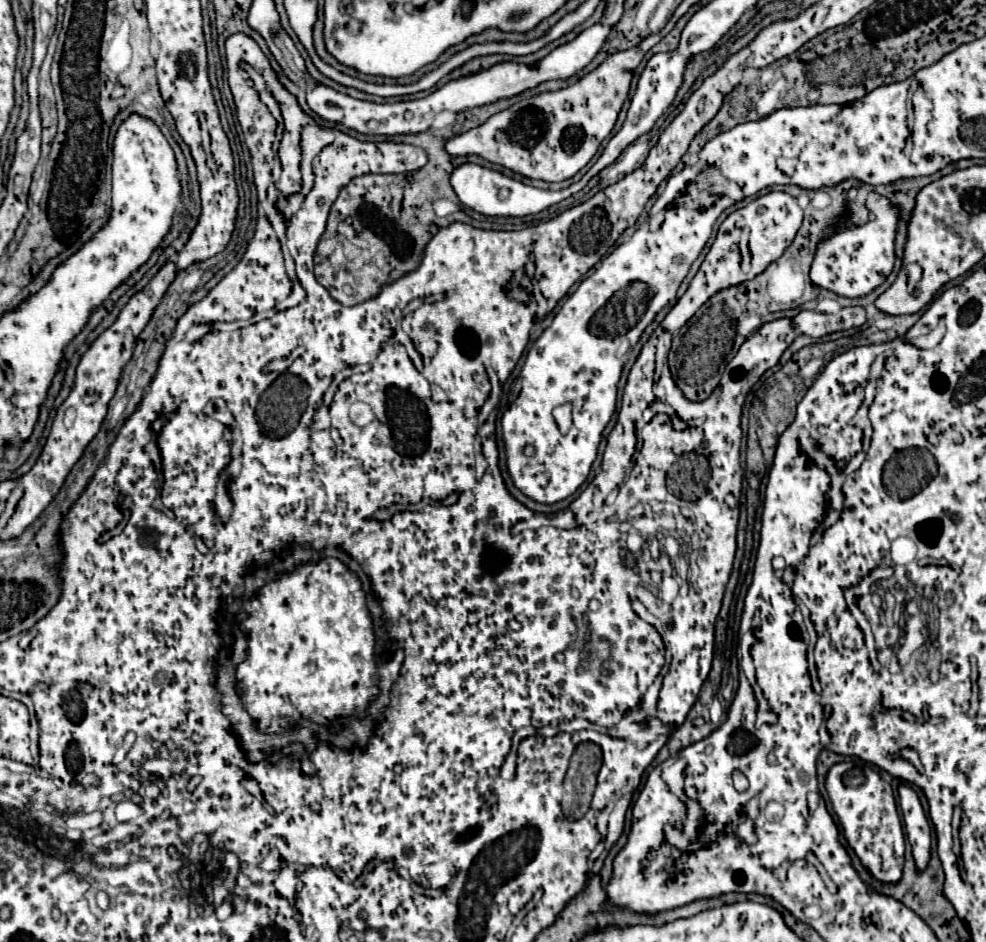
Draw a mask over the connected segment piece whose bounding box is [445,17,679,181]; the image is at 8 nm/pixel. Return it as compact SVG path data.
M671 17L657 35L649 35L635 49L609 55L595 71L581 77L575 85L553 93L541 93L531 99L521 99L513 107L487 119L483 125L449 139L445 143L447 155L479 155L489 163L501 165L529 179L571 179L593 159L605 135L611 133L623 101L629 95L633 71L643 61L643 55L675 27L677 19L679 17Z

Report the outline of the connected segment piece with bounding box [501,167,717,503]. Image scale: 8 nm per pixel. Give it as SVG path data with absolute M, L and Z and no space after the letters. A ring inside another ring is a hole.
M685 167L681 173L669 177L665 191L657 197L651 207L647 225L637 229L631 241L619 245L609 257L603 259L601 267L595 269L573 295L563 303L559 313L555 315L549 329L533 343L527 353L525 365L521 369L521 393L517 401L503 413L501 429L505 441L505 457L507 467L513 477L513 483L531 499L539 503L557 503L565 497L573 495L587 479L591 471L591 463L597 457L597 447L603 437L603 429L609 425L615 409L617 409L617 383L623 373L623 365L629 361L629 355L637 341L641 339L647 325L657 317L657 313L669 305L671 299L677 297L677 289L689 273L691 263L701 255L709 235L713 231L713 223L717 221L717 213L701 213L689 209L671 209L671 199L679 195L685 181L693 179L697 169ZM557 405L573 405L573 425L567 435L557 433L557 423L551 415ZM525 443L535 445L535 455L523 455Z

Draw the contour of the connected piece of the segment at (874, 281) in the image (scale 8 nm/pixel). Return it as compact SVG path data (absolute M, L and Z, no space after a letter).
M871 191L867 195L869 211L875 215L871 227L845 227L835 233L835 237L817 245L817 255L811 265L811 281L817 287L829 289L841 297L857 299L875 291L895 265L895 235L901 211L887 197Z

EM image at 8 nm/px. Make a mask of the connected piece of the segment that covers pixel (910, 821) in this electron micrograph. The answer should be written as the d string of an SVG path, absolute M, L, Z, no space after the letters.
M909 785L899 787L899 805L903 811L907 839L913 849L913 857L919 869L925 869L931 861L931 827L923 813L917 793Z

